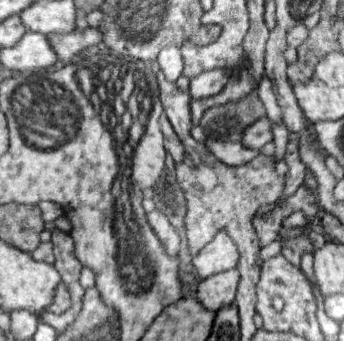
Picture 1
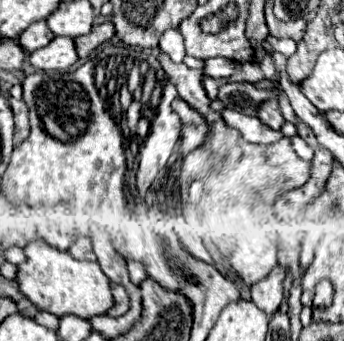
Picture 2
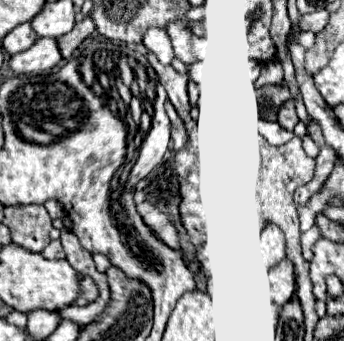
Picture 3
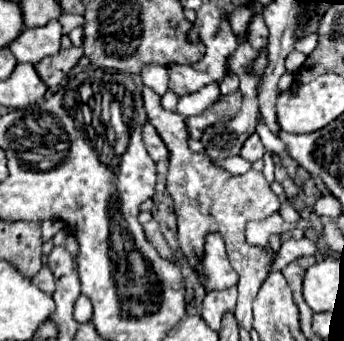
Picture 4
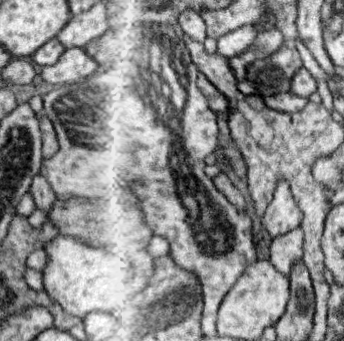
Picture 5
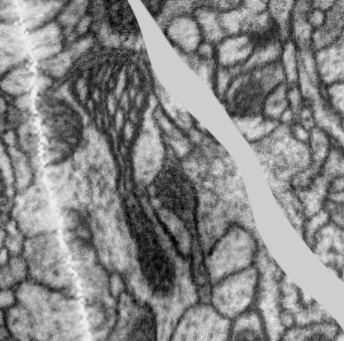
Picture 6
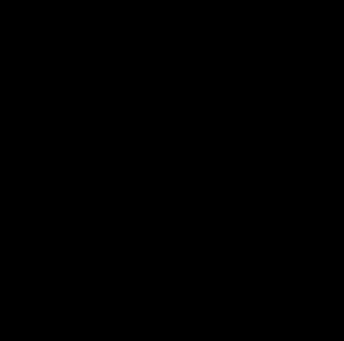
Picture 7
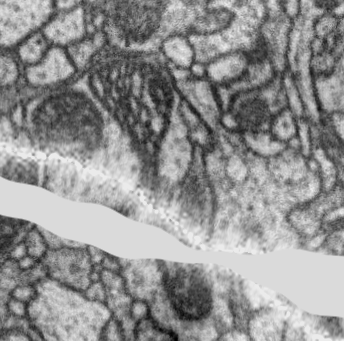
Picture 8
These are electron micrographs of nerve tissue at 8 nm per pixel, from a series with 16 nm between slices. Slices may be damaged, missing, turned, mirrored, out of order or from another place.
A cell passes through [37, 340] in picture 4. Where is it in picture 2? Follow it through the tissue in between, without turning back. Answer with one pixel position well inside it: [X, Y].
[122, 300]

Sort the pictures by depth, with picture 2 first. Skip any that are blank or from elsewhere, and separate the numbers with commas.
2, 3, 6, 1, 8, 5, 4

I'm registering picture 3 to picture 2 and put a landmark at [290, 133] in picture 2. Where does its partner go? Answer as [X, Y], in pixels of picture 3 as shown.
[301, 132]

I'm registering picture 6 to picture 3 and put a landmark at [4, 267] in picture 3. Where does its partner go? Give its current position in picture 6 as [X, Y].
[23, 309]

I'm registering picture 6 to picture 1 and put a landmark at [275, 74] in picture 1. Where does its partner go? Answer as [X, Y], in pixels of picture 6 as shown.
[300, 39]

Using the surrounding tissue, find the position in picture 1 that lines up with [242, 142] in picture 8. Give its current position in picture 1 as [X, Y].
[209, 152]

